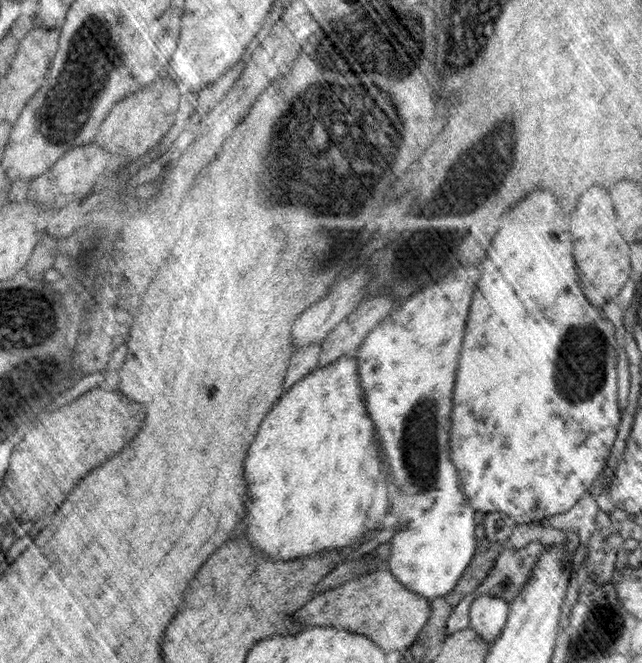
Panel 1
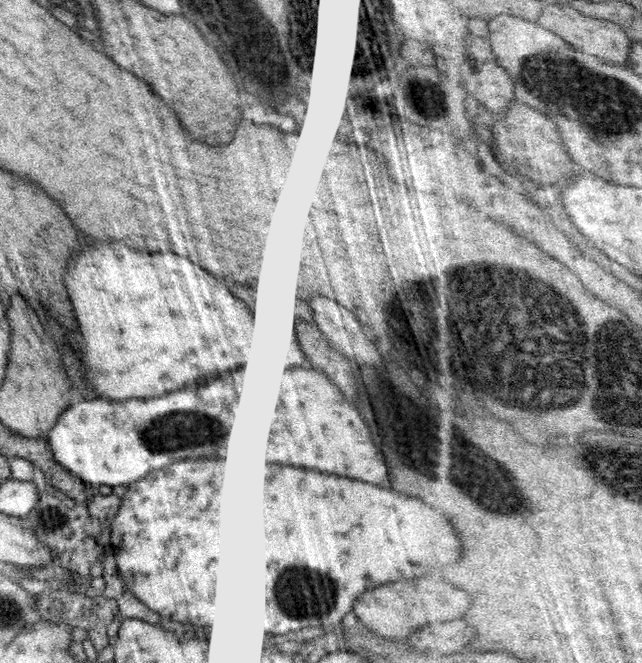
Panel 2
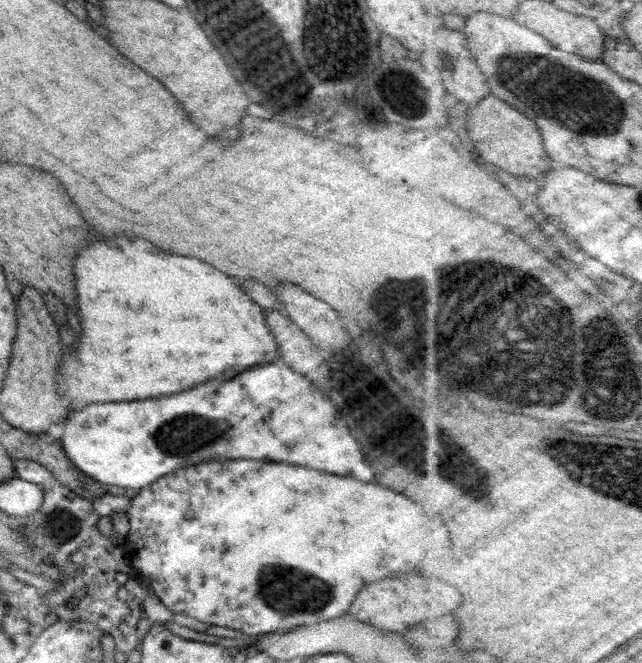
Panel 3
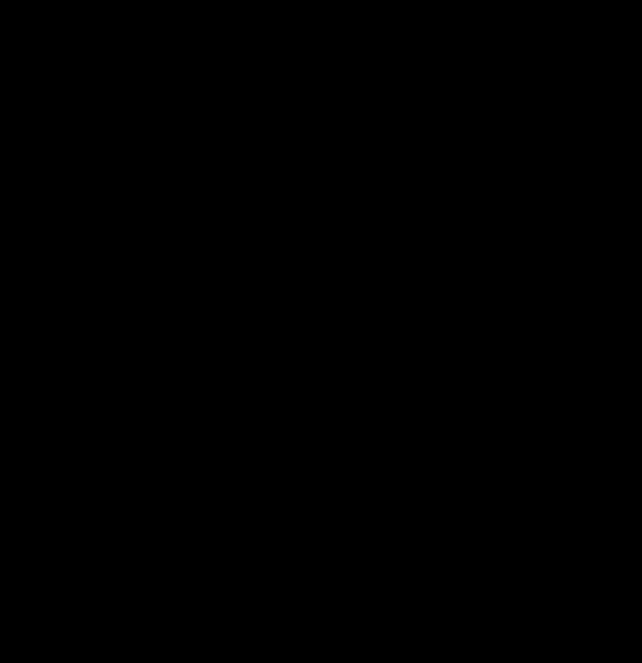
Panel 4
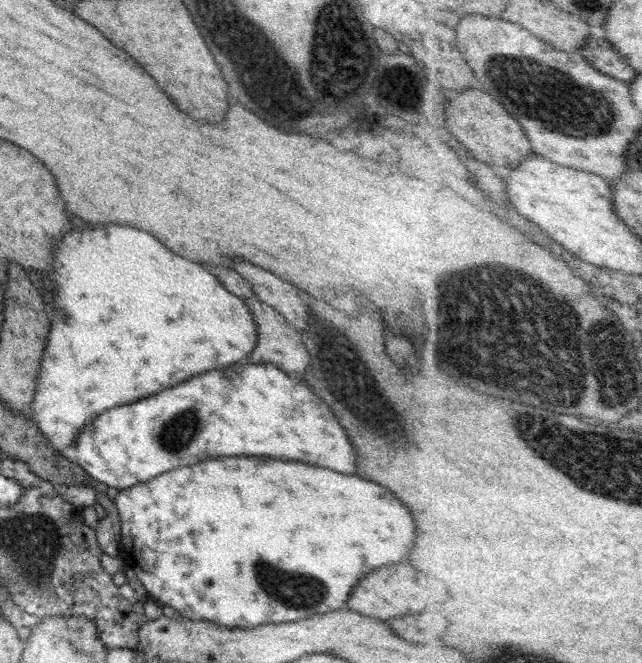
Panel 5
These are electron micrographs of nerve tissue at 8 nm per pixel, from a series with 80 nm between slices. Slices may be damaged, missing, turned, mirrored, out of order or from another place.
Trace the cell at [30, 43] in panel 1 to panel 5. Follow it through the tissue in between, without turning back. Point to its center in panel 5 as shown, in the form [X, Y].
[568, 32]

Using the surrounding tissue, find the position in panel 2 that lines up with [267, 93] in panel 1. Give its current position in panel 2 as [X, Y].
[570, 277]

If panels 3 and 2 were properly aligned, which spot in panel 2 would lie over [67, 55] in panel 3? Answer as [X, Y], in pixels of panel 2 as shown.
[43, 52]

